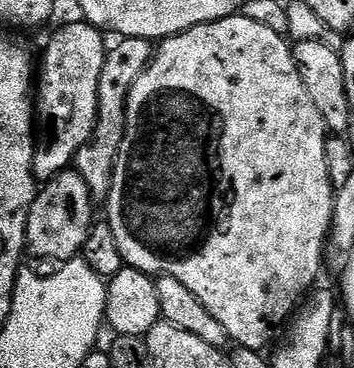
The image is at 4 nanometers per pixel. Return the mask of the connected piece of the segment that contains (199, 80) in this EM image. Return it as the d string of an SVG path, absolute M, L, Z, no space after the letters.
M231 16L205 22L171 38L161 39L153 60L146 65L146 71L136 80L136 84L132 84L132 92L126 101L124 144L120 144L118 149L112 188L105 203L105 217L112 228L112 236L116 236L123 263L129 269L151 276L176 276L176 280L180 280L180 284L184 284L184 288L188 288L188 292L192 292L192 296L196 296L196 300L208 308L210 315L220 320L231 343L249 350L265 351L265 346L269 347L275 341L274 329L278 325L281 327L295 313L306 295L311 293L315 285L313 282L322 270L322 253L328 250L336 187L329 180L325 160L327 137L326 121L320 112L316 112L316 104L312 104L312 96L308 96L308 88L304 88L298 65L294 63L291 43L283 35L256 20Z

